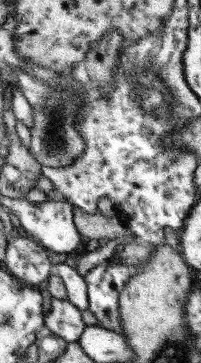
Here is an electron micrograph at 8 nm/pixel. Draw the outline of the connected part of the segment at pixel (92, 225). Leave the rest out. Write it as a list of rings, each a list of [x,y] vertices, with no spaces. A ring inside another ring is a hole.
[[[70,202],[69,205],[71,205],[72,209],[74,210],[72,221],[74,222],[75,228],[78,230],[80,236],[83,236],[84,239],[99,239],[102,237],[107,239],[126,238],[127,240],[130,240],[130,238],[134,236],[131,229],[126,227],[117,216],[107,218],[100,215],[98,211],[94,212],[93,214],[87,214],[86,212],[80,210],[78,206],[76,207],[74,204],[70,204]]]

